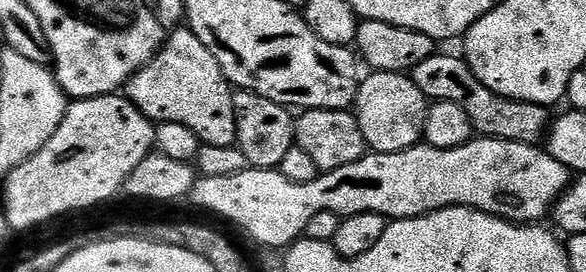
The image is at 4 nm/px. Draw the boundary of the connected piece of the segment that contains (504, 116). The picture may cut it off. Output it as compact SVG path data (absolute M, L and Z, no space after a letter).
M436 52L429 60L421 60L421 64L417 64L413 77L417 88L421 88L428 100L457 104L457 108L463 109L465 116L469 116L476 135L510 142L539 144L548 133L548 107L497 96L489 88L485 88L481 80L477 80L477 76L467 67L462 57L454 58L451 54Z

